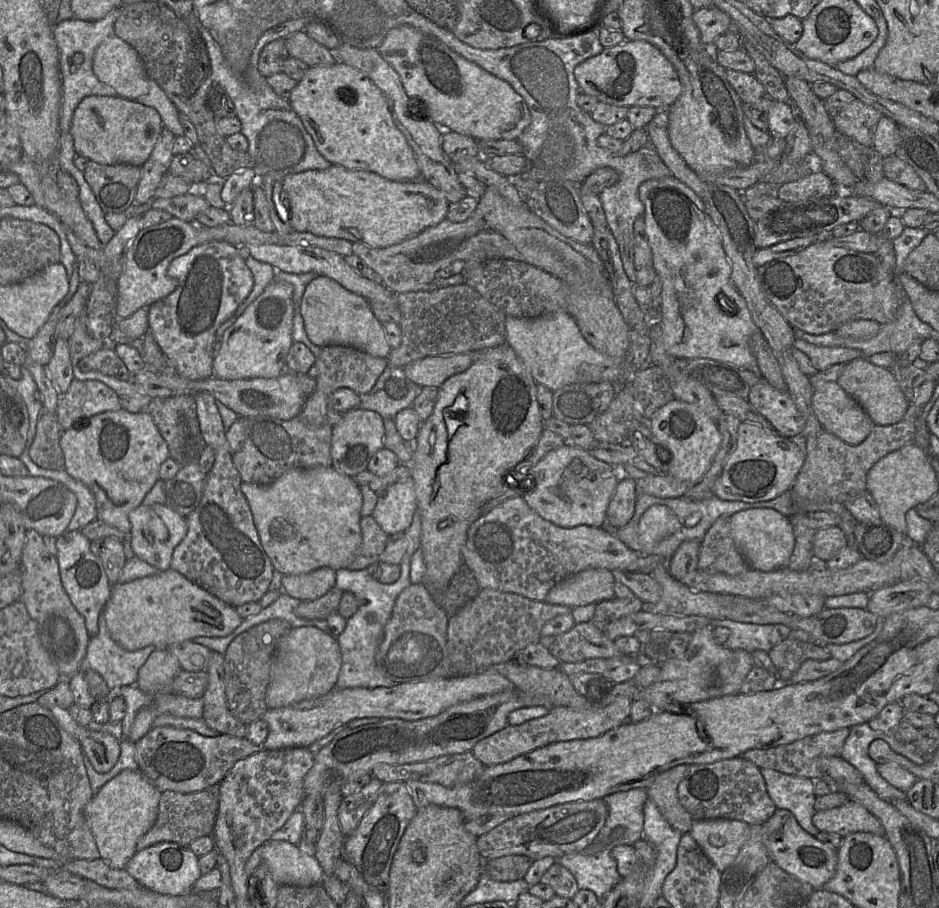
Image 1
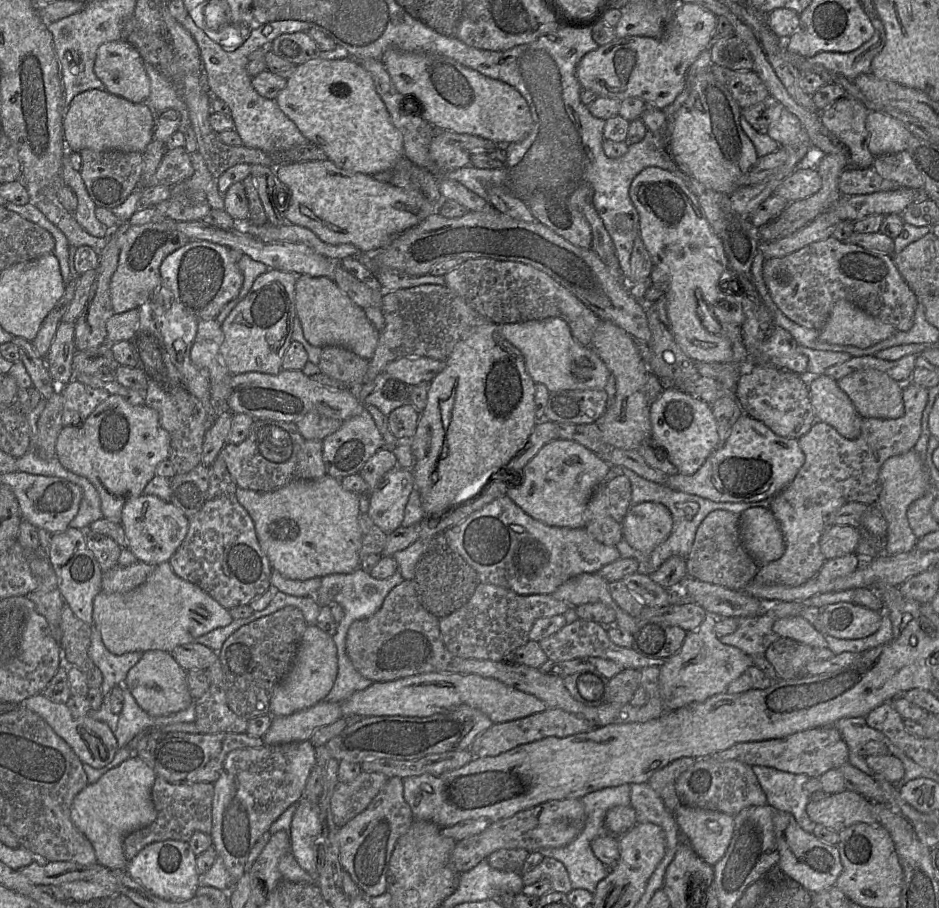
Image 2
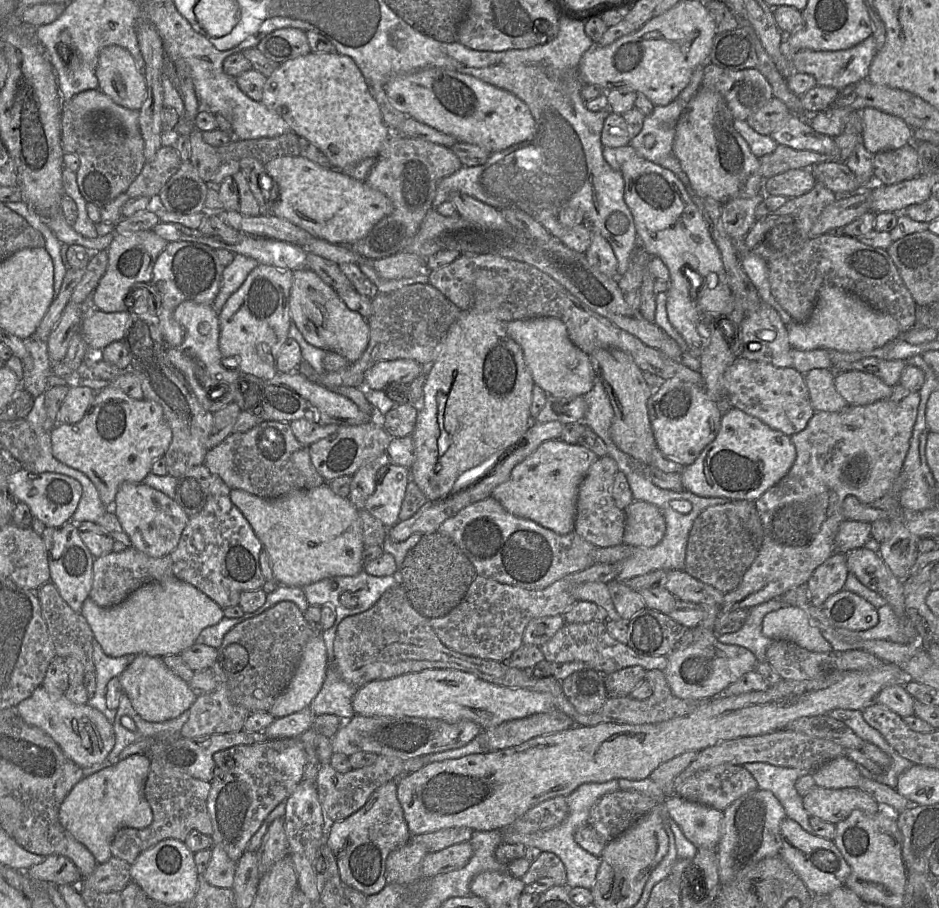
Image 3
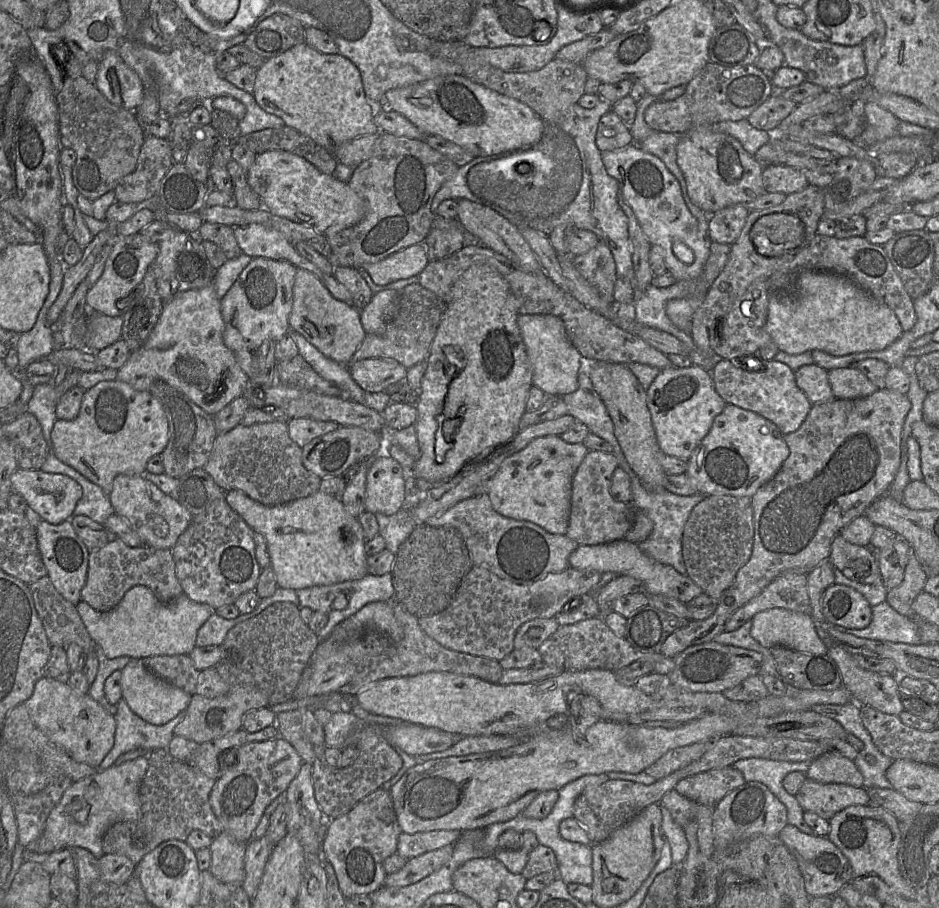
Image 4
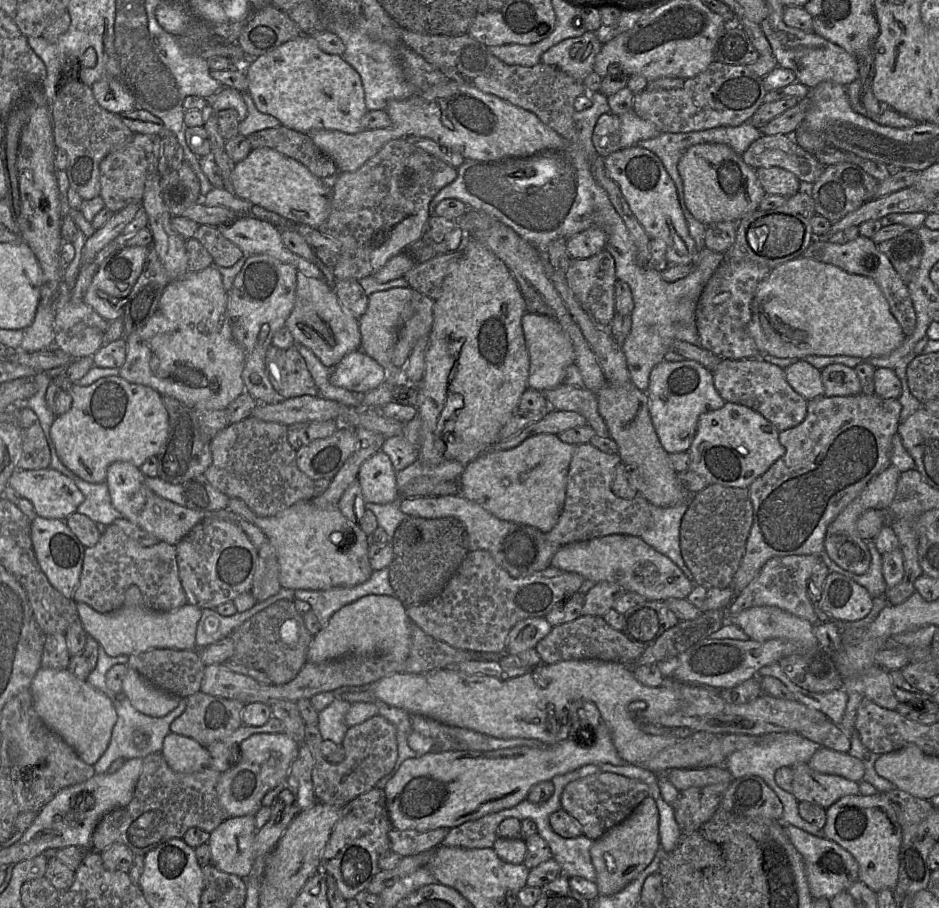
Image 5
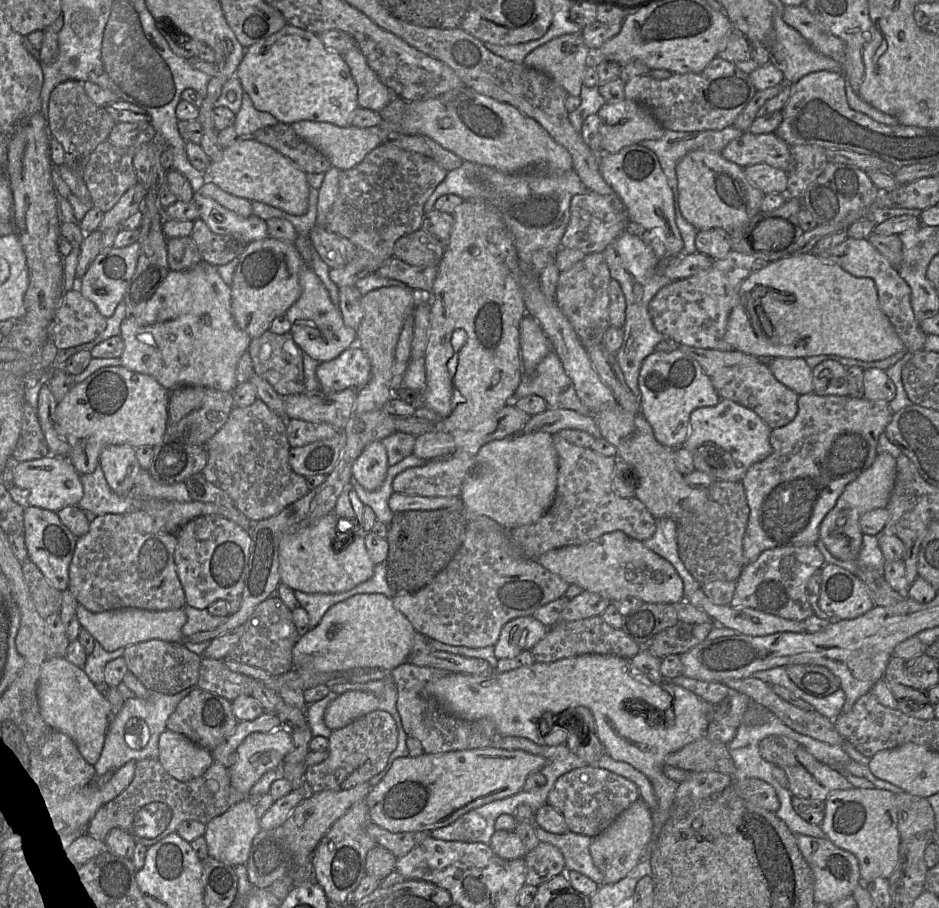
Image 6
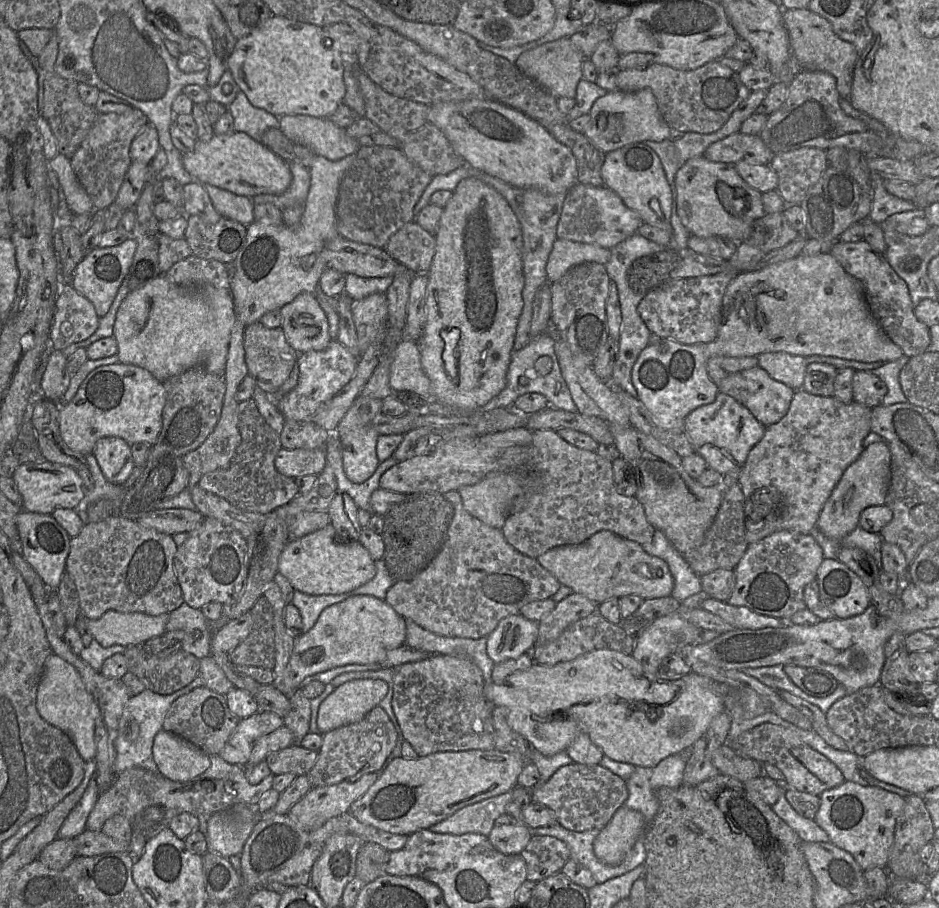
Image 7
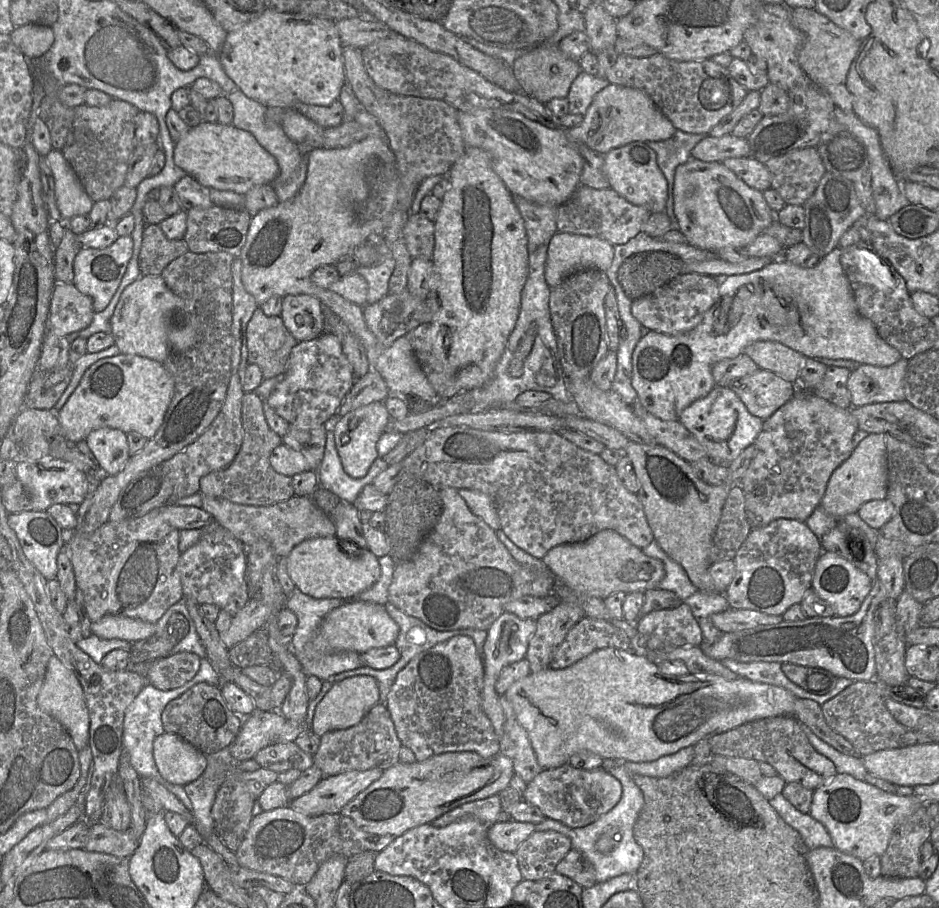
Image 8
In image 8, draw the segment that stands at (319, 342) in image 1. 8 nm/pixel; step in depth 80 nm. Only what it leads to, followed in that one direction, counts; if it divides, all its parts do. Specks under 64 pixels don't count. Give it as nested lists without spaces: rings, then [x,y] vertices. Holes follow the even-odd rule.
[[[313,295],[284,296],[280,317],[286,329],[297,342],[317,338],[324,332],[323,305]]]

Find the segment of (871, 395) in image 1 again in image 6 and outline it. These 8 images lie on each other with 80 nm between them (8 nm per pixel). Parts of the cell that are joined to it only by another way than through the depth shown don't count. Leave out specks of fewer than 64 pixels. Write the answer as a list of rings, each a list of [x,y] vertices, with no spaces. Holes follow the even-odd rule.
[[[827,360],[812,369],[813,393],[820,396],[849,396],[847,368],[837,361]]]

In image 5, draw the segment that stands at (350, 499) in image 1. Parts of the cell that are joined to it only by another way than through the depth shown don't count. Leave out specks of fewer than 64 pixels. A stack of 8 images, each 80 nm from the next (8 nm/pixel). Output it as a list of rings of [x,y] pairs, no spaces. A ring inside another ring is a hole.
[[[230,498],[227,508],[241,516],[249,523],[257,526],[274,546],[279,564],[280,586],[286,589],[327,590],[335,587],[352,587],[369,579],[373,569],[369,561],[368,537],[359,524],[346,518],[339,508],[319,508],[311,500],[301,500],[274,516],[262,517],[256,515],[244,501]],[[347,530],[355,532],[356,536],[347,536],[350,541],[343,543],[341,533]]]

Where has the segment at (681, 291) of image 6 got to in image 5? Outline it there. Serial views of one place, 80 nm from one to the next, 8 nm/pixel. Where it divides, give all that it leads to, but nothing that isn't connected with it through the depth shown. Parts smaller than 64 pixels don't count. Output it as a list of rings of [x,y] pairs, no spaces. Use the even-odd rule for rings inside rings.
[[[723,262],[713,273],[699,296],[695,309],[695,325],[700,346],[722,359],[759,358],[763,356],[748,330],[752,317],[752,300],[759,283],[770,268],[755,263]]]

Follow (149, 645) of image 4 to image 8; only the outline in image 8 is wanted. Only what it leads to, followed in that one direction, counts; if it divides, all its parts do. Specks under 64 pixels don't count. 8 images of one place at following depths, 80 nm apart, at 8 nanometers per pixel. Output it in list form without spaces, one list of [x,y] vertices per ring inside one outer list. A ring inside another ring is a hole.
[[[106,615],[99,621],[91,622],[91,633],[102,639],[121,639],[130,643],[149,638],[155,634],[155,624],[145,622],[136,618],[129,618],[123,616]]]

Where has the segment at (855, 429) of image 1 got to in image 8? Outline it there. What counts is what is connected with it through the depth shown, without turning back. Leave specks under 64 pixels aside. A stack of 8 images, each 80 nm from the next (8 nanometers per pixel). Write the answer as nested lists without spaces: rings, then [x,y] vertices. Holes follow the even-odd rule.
[[[756,341],[747,346],[744,349],[743,354],[749,356],[759,369],[770,371],[788,382],[798,384],[797,387],[801,388],[798,381],[800,370],[805,361],[804,355],[775,341]]]

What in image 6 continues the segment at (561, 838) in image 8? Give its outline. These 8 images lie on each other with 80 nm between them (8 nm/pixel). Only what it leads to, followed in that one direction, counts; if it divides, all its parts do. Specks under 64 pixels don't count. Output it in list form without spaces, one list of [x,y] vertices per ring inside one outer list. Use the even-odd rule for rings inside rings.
[[[541,842],[524,856],[528,874],[526,884],[538,887],[553,877],[566,873],[562,852],[554,845]]]

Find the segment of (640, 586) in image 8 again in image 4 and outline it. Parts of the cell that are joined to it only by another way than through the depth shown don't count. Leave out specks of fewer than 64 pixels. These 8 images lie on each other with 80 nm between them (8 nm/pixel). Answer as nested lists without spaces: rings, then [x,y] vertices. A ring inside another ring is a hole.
[[[625,539],[597,545],[579,545],[569,556],[570,568],[579,570],[596,570],[601,574],[613,572],[621,576],[640,580],[647,595],[662,595],[688,604],[703,593],[688,575],[682,575],[672,566],[662,564],[645,555],[638,544]]]

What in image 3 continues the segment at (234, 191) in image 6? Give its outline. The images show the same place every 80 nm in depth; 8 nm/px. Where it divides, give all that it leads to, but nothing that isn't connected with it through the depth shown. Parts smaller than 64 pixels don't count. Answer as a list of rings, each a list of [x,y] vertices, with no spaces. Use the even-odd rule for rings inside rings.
[[[281,156],[272,159],[264,166],[278,189],[278,197],[271,203],[272,214],[329,243],[350,246],[364,238],[377,222],[392,211],[390,199],[365,181],[354,179],[338,169],[322,167],[305,157]]]

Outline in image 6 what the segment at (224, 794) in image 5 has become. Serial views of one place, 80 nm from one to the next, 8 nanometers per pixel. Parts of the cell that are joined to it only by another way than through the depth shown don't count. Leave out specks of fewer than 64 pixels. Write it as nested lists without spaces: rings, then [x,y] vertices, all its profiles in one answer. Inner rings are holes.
[[[286,727],[250,734],[238,747],[235,763],[229,768],[231,785],[248,795],[265,772],[282,765],[283,758],[292,748],[291,732]]]

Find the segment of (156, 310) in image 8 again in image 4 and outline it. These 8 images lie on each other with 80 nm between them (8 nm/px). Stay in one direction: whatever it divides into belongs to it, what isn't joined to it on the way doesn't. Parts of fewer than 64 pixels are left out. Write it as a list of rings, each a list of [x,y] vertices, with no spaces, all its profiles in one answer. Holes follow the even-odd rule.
[[[211,283],[210,285],[200,289],[192,289],[192,290],[179,292],[175,294],[170,300],[165,302],[155,327],[149,334],[145,343],[139,349],[130,352],[127,362],[123,367],[121,367],[118,370],[117,380],[128,384],[129,386],[131,386],[133,389],[137,391],[149,391],[151,385],[155,381],[163,380],[166,383],[168,383],[170,386],[183,392],[191,401],[193,401],[206,413],[214,416],[215,414],[220,412],[224,407],[230,404],[233,400],[235,400],[239,396],[242,396],[242,393],[246,388],[246,383],[248,381],[248,377],[246,376],[246,373],[242,370],[242,368],[238,364],[234,353],[229,348],[227,348],[224,344],[223,341],[224,328],[225,325],[221,314],[221,299],[218,298],[216,294],[214,283]]]

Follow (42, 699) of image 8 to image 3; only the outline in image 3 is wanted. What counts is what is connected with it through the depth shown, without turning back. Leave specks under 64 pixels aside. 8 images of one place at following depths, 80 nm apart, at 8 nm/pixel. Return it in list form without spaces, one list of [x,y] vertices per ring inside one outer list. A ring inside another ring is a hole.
[[[43,686],[17,706],[18,715],[28,724],[46,732],[63,753],[81,768],[102,763],[115,745],[113,724],[89,704],[72,703],[65,695],[52,695]]]

